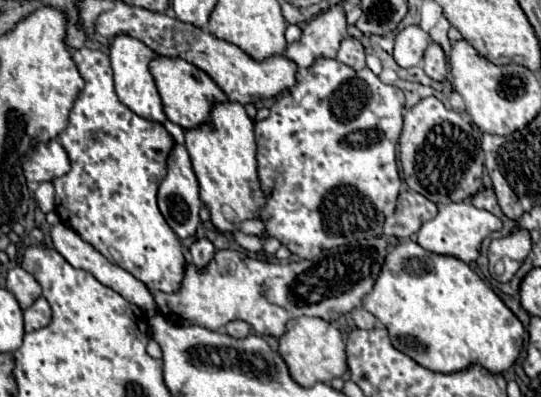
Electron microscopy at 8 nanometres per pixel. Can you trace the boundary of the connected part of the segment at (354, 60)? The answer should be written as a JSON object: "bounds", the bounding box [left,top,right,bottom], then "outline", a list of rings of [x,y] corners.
{"bounds":[337,39,365,69],"outline":[[[345,39],[339,47],[337,61],[349,65],[351,69],[363,69],[365,67],[365,49],[357,39]]]}

